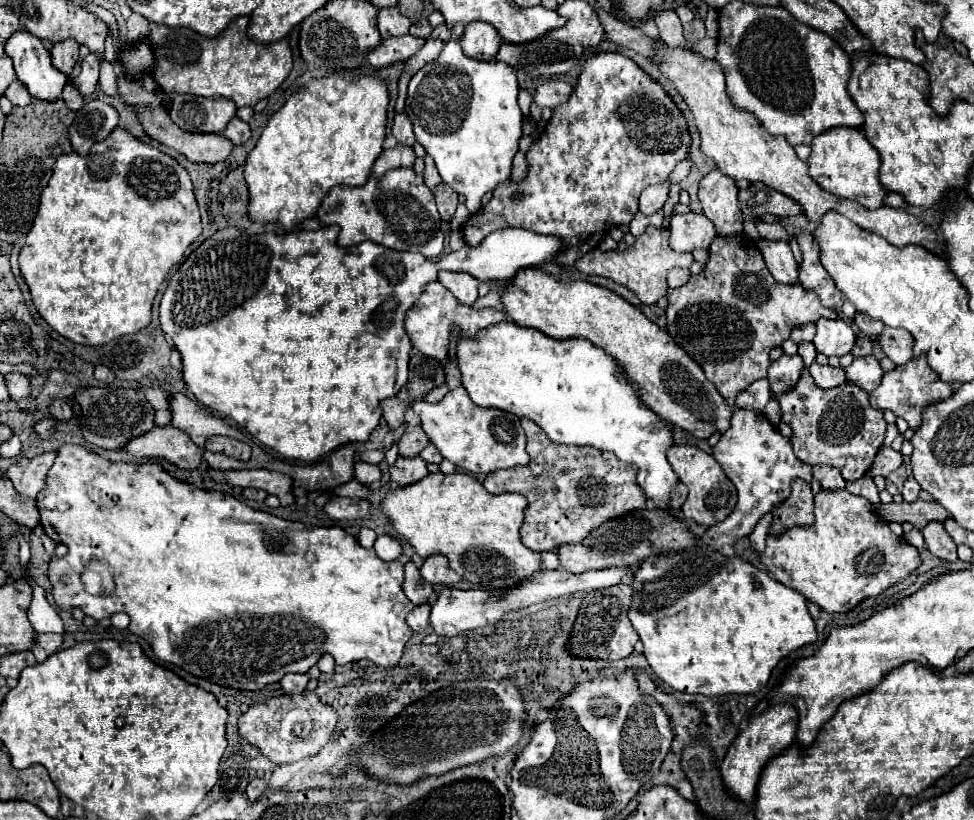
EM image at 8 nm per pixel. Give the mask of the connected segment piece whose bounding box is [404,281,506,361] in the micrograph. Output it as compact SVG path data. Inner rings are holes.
M438 281L428 283L420 295L420 299L412 305L412 309L408 309L408 315L404 317L404 329L408 331L410 343L414 349L418 349L420 353L434 357L438 361L446 361L448 359L448 345L450 345L450 325L460 325L460 333L464 337L476 337L476 333L480 333L482 329L504 321L506 315L502 311L496 309L480 309L474 311L468 305L462 305L456 301L456 297L444 289Z

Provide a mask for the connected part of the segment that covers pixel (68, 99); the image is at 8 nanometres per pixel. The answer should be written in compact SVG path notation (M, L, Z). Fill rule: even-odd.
M70 83L62 91L62 99L70 111L80 111L84 107L84 97Z

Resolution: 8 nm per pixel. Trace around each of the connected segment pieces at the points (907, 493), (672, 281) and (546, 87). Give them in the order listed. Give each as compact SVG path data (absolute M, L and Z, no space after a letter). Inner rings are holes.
M914 477L906 479L906 483L904 483L904 487L902 487L902 497L904 497L904 501L906 501L906 503L916 501L916 499L918 499L918 491L920 491L920 485L916 483L916 479L914 479Z
M672 269L668 271L668 287L682 287L690 279L690 269Z
M546 81L546 83L540 83L536 93L534 93L534 103L540 105L540 107L558 107L562 103L568 101L572 93L572 87L570 83L566 81Z

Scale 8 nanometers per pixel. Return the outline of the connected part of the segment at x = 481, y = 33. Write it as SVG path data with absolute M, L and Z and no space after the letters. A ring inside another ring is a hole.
M470 23L466 25L464 37L460 39L464 55L476 61L492 61L500 49L500 35L488 23Z

